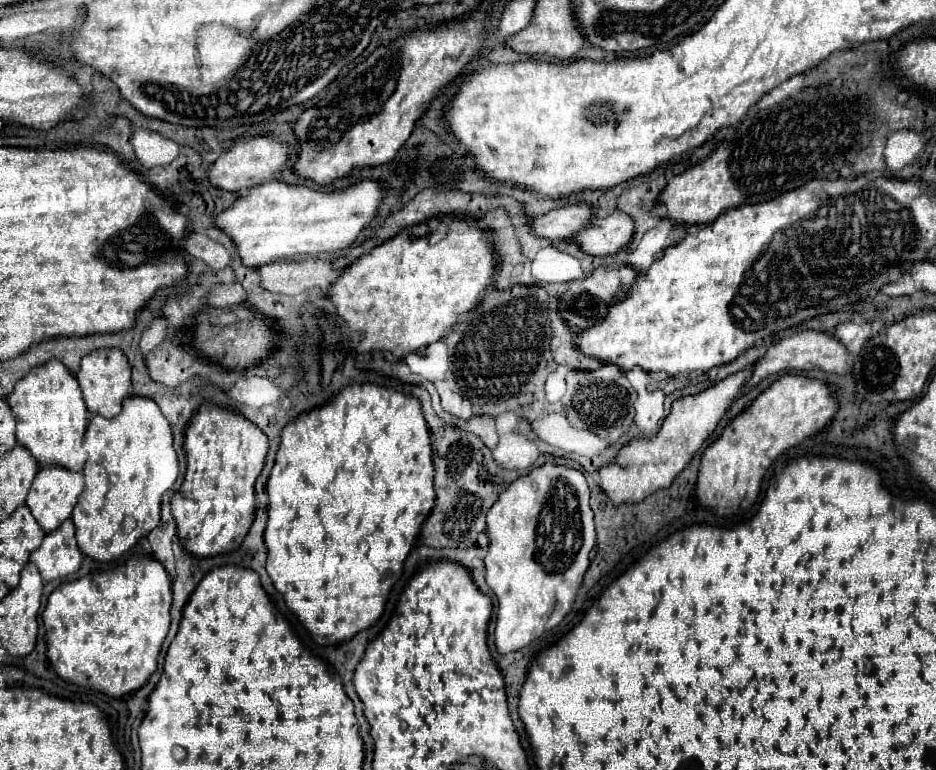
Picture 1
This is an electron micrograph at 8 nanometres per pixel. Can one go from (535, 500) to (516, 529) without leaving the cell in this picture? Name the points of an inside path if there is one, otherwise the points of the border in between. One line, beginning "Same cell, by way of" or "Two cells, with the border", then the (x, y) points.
Same cell, by way of (530, 521)

